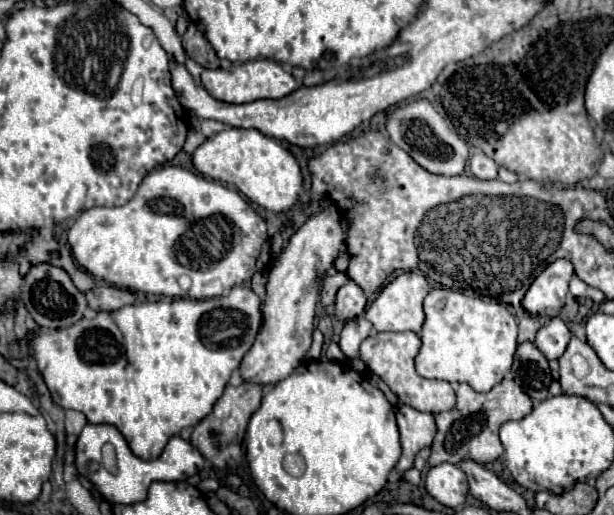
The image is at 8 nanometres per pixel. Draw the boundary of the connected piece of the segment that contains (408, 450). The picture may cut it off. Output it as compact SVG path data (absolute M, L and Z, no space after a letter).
M398 405L396 411L404 417L404 423L398 423L400 439L402 439L402 457L396 465L396 471L402 477L404 471L412 469L416 453L428 447L430 441L434 439L434 417L410 405Z

